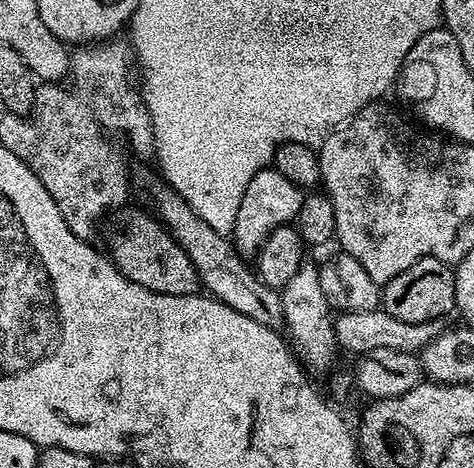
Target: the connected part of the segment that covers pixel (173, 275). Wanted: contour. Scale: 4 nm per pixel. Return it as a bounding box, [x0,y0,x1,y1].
[108,212,199,295]

